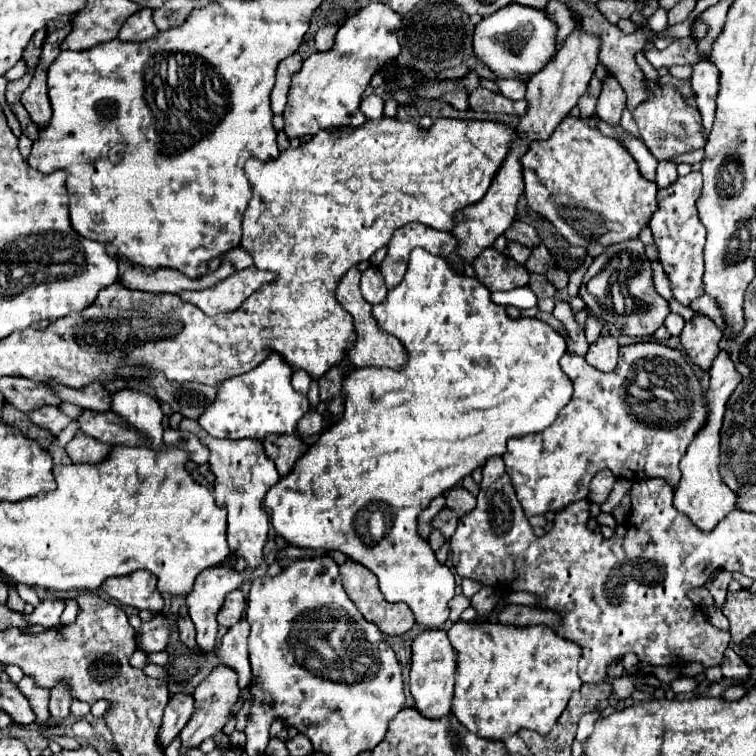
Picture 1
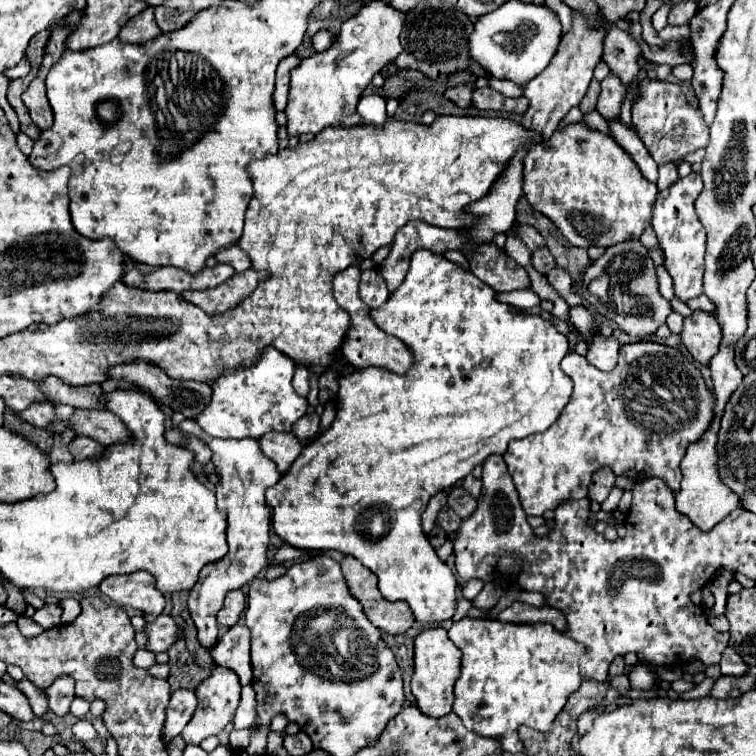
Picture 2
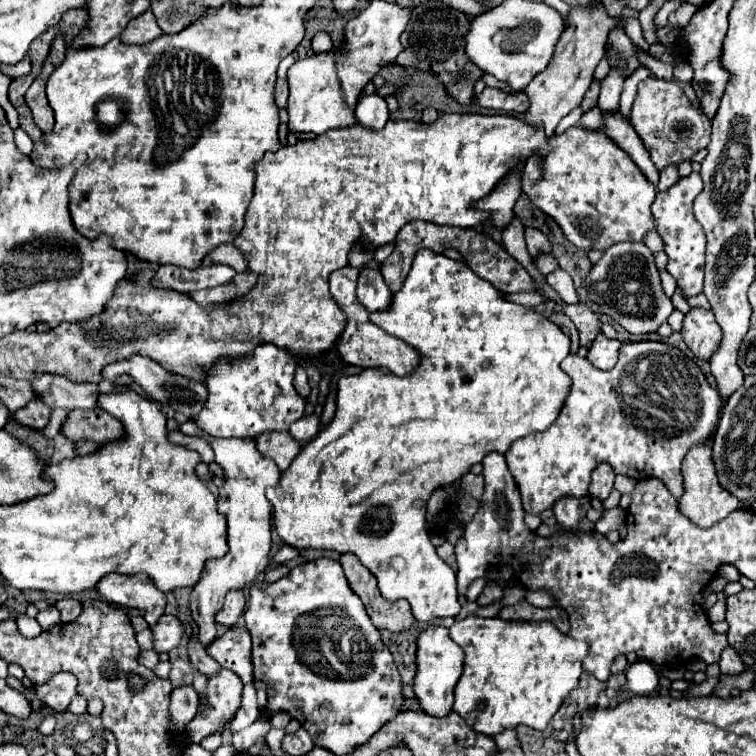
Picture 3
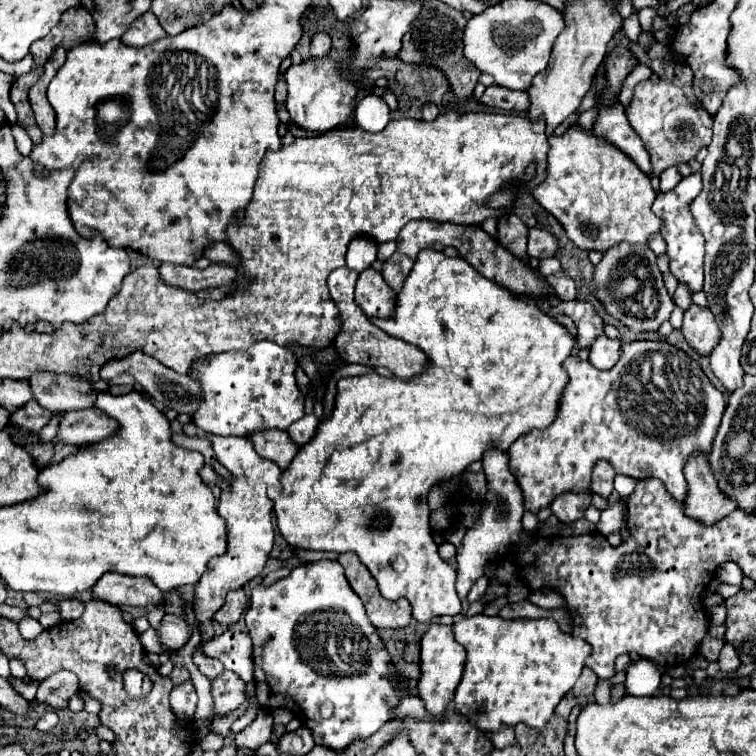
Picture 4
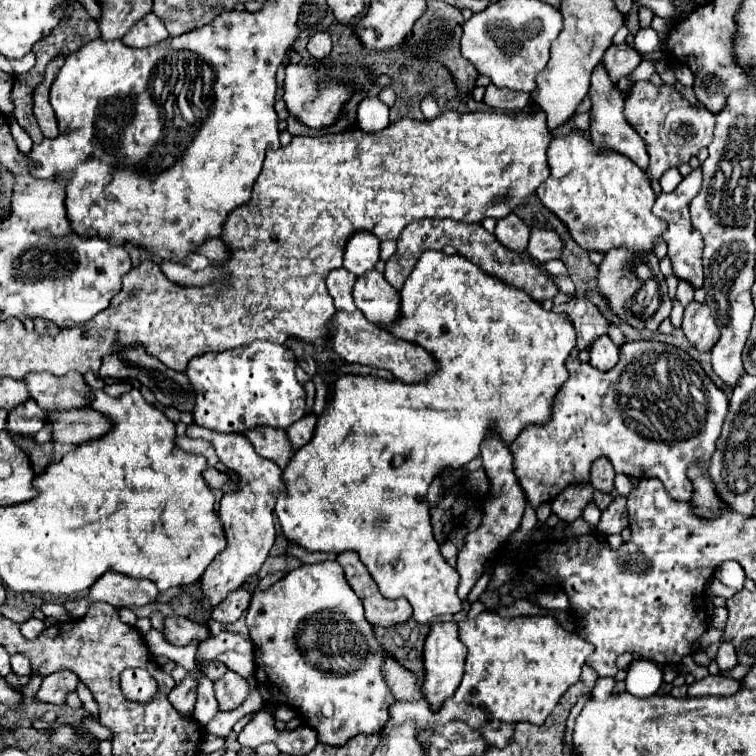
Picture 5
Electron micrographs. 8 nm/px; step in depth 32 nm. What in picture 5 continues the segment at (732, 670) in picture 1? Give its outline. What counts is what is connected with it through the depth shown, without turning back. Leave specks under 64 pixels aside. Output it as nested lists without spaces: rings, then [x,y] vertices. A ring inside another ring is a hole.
[[[728,642],[720,644],[718,656],[716,656],[716,664],[720,666],[722,672],[730,672],[738,664],[738,658],[736,658],[736,652],[734,652],[732,644],[728,644]]]

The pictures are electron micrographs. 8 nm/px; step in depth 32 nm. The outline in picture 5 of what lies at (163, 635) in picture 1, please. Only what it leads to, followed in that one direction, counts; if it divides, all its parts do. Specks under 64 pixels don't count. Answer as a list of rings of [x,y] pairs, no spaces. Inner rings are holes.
[[[166,616],[162,634],[164,634],[166,642],[172,646],[186,646],[192,640],[202,642],[202,640],[210,638],[208,628],[204,624],[194,624],[184,616]]]

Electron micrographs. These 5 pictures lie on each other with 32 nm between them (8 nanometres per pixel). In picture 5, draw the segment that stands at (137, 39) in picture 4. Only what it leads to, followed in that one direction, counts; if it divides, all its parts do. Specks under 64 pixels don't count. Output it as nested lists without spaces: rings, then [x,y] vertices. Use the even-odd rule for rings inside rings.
[[[148,12],[138,24],[132,26],[130,32],[124,34],[122,42],[132,48],[148,48],[168,38],[168,30],[158,16]]]

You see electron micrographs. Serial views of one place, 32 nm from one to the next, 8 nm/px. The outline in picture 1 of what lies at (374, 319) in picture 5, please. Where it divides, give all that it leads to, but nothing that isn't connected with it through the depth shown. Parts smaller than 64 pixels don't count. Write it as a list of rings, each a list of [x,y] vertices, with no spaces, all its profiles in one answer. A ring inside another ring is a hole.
[[[368,268],[362,272],[362,282],[360,282],[360,290],[362,296],[370,302],[370,304],[380,304],[386,298],[386,284],[384,278],[380,274],[378,268]]]

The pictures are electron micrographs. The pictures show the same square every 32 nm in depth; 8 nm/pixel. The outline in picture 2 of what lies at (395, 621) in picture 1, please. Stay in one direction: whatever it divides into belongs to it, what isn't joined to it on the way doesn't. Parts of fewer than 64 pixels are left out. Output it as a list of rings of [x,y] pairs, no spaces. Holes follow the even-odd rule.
[[[356,558],[342,560],[342,574],[350,594],[362,604],[366,618],[388,634],[404,634],[414,626],[414,616],[406,602],[388,602],[380,596],[376,576],[364,568]]]

